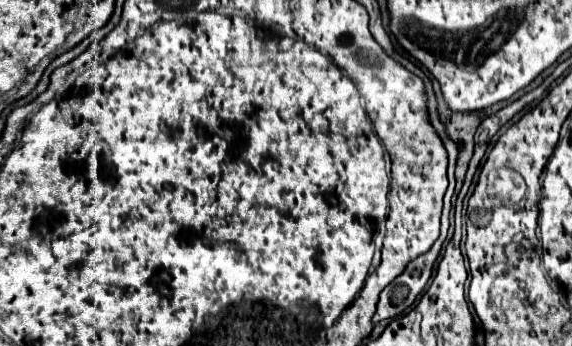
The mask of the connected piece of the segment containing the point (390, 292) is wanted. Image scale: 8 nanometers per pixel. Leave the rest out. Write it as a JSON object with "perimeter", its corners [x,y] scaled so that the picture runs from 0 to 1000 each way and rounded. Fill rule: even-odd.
{"perimeter":[[[774,685],[764,691],[760,708],[747,731],[726,743],[708,772],[708,783],[666,841],[659,899],[652,910],[652,934],[663,934],[670,922],[687,922],[722,882],[729,853],[740,841],[747,806],[753,801],[753,777],[767,737],[771,708],[774,708]]]}

